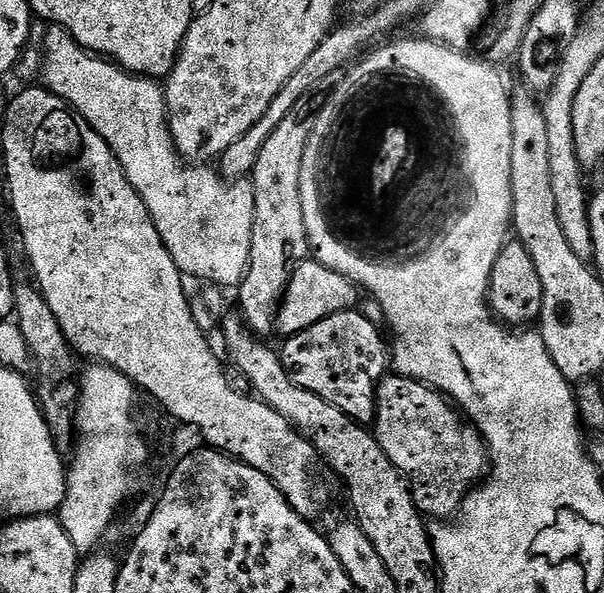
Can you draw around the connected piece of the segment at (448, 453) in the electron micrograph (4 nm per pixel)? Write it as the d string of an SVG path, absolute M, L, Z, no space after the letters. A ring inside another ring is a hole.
M398 374L384 376L383 381L379 383L379 389L375 392L373 431L381 450L389 454L389 462L393 462L393 466L397 466L397 470L401 470L401 474L407 478L415 504L424 517L454 517L463 507L463 499L486 477L489 471L487 444L475 425L468 422L458 407L442 392L436 388L430 388L428 384L423 384L420 380Z

